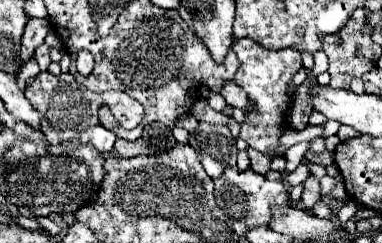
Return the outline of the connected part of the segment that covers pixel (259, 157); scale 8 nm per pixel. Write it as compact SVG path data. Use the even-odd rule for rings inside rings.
M249 148L247 152L249 152L249 158L251 158L251 168L253 168L255 172L259 172L259 174L269 172L269 168L271 168L271 160L273 160L271 154L263 154L263 152L255 150L255 148Z

